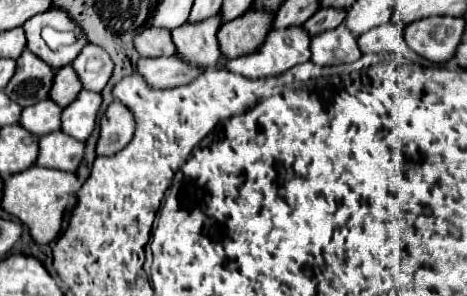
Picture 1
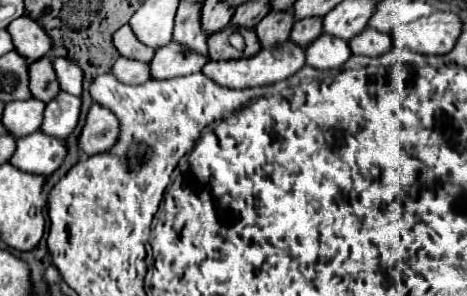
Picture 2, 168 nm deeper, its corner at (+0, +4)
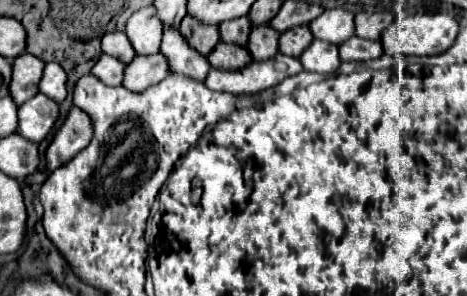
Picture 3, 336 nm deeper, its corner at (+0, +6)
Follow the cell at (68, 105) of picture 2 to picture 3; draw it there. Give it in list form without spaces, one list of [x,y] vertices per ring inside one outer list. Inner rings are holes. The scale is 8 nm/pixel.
[[[36,94],[32,100],[24,102],[18,110],[18,134],[30,140],[42,142],[48,138],[60,116],[60,102],[46,94]]]

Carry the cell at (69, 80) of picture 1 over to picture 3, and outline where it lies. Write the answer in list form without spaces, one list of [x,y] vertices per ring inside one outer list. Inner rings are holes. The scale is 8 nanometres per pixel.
[[[24,52],[18,56],[12,64],[14,76],[12,76],[12,98],[16,104],[24,104],[26,100],[34,98],[38,94],[38,84],[44,74],[44,62],[36,58],[34,54]]]

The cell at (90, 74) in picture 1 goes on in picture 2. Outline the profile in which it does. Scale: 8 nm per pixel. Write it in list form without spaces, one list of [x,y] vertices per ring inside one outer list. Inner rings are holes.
[[[54,58],[54,72],[62,92],[80,96],[82,94],[82,70],[68,58]]]

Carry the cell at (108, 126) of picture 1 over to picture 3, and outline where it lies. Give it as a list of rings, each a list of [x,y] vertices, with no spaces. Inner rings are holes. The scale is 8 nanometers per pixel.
[[[72,106],[64,126],[56,132],[50,148],[46,150],[46,162],[50,170],[56,170],[58,166],[66,164],[70,158],[74,158],[82,148],[86,148],[94,138],[94,124],[92,118],[84,112]]]

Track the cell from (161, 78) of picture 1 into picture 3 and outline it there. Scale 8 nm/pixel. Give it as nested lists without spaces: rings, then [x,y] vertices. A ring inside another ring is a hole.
[[[102,54],[98,64],[94,66],[94,76],[100,78],[108,86],[120,86],[124,80],[124,70],[126,70],[124,62],[116,60],[114,56]]]

